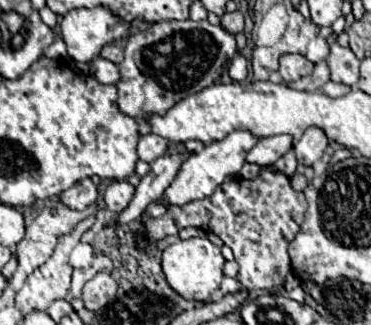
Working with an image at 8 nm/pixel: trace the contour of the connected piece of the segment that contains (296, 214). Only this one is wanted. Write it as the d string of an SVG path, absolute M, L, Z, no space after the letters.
M261 167L261 173L255 179L233 179L231 183L219 185L211 197L189 201L183 207L169 205L165 215L157 219L143 215L143 231L137 233L137 249L145 249L147 245L173 235L183 227L199 227L203 231L215 233L223 239L225 245L233 249L235 261L239 263L237 281L245 289L279 287L291 271L287 245L299 231L305 209L305 195L291 187L287 175L269 167Z

